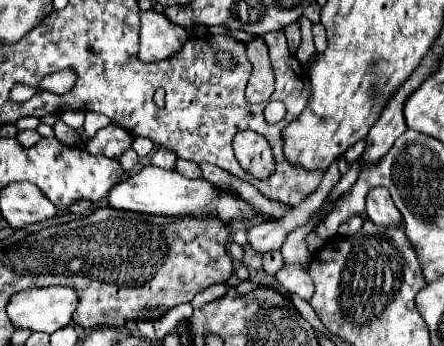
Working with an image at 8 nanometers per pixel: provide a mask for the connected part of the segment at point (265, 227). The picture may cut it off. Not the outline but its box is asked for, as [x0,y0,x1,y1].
[248,161,340,252]

